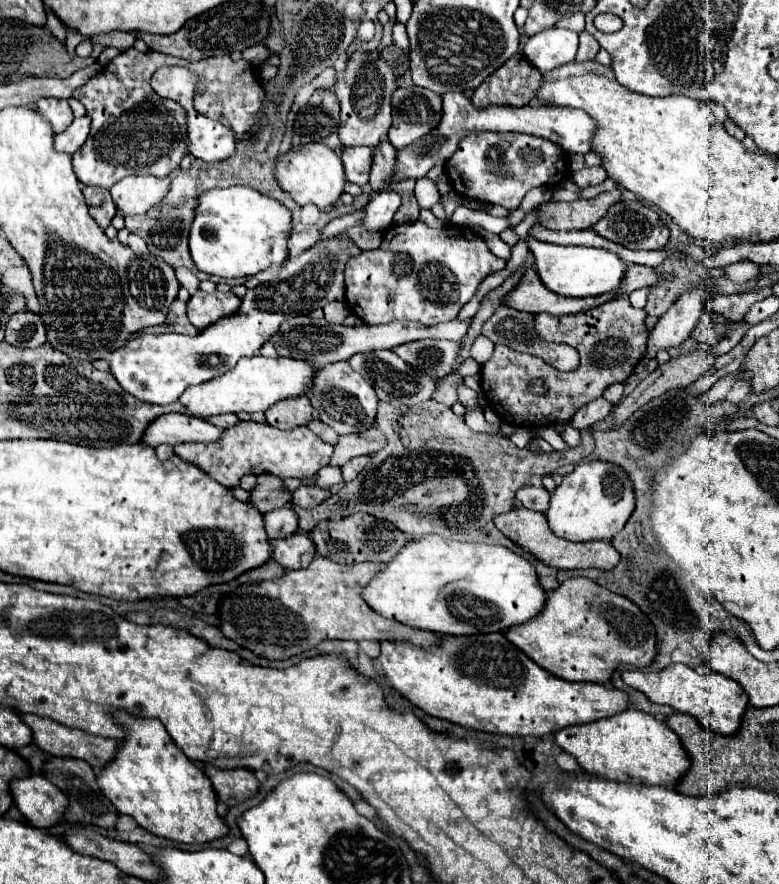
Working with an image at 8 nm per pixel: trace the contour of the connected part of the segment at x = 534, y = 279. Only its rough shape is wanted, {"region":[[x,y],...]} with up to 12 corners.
{"region":[[533,268],[505,298],[515,310],[553,316],[577,314],[617,296],[585,300],[559,296]]}

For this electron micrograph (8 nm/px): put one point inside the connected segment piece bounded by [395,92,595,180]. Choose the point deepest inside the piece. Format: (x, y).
(572, 129)

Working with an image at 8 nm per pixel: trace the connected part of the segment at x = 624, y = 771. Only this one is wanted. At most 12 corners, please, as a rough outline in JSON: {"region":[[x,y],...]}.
{"region":[[627,708],[563,728],[585,772],[675,786],[689,758],[671,728]]}

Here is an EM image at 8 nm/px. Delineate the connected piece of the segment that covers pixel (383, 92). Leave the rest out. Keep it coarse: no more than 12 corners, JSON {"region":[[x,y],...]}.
{"region":[[355,50],[331,88],[347,148],[377,146],[391,128],[397,76]]}

